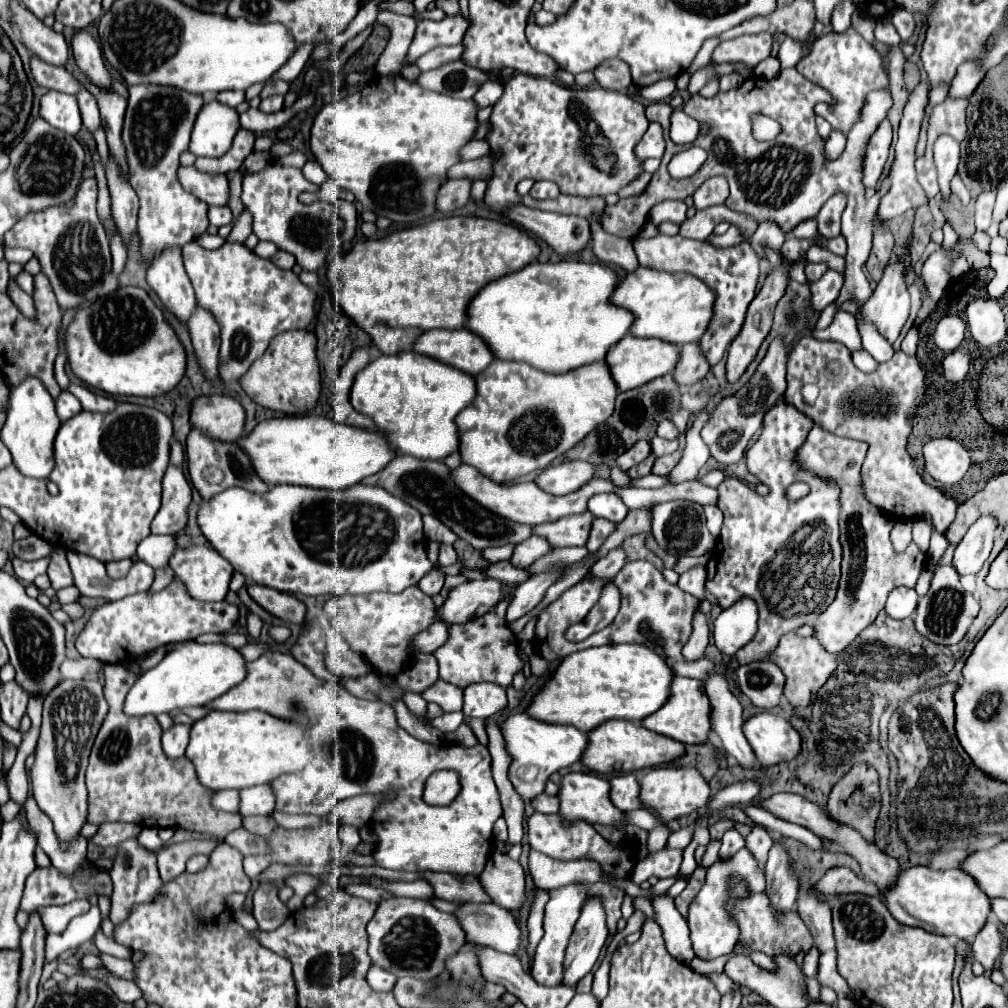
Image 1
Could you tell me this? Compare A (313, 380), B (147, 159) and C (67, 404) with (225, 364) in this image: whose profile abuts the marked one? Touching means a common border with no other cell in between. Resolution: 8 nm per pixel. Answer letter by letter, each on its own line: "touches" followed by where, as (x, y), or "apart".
A: touches (269, 346)
B: touches (187, 242)
C: apart

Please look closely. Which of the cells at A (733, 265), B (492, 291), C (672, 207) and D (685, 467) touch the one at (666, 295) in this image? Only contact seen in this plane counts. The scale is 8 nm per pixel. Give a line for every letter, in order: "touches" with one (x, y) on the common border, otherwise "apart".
A: touches (697, 277)
B: touches (621, 306)
C: apart
D: apart

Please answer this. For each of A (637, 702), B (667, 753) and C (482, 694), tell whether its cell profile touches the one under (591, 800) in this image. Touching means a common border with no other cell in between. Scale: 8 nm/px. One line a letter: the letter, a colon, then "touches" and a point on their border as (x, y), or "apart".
A: apart
B: touches (598, 773)
C: apart

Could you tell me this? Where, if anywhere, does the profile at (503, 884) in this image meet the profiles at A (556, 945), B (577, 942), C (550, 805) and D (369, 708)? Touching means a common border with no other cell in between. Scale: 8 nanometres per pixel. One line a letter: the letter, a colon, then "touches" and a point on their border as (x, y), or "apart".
A: apart
B: apart
C: apart
D: touches (485, 864)

